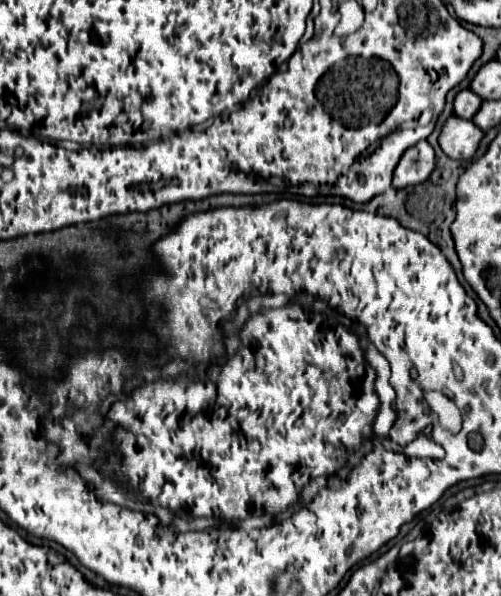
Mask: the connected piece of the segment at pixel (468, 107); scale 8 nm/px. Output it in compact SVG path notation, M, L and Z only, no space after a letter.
M459 91L453 101L453 115L461 119L471 119L471 115L475 115L475 109L479 109L479 101L481 99L473 91Z

